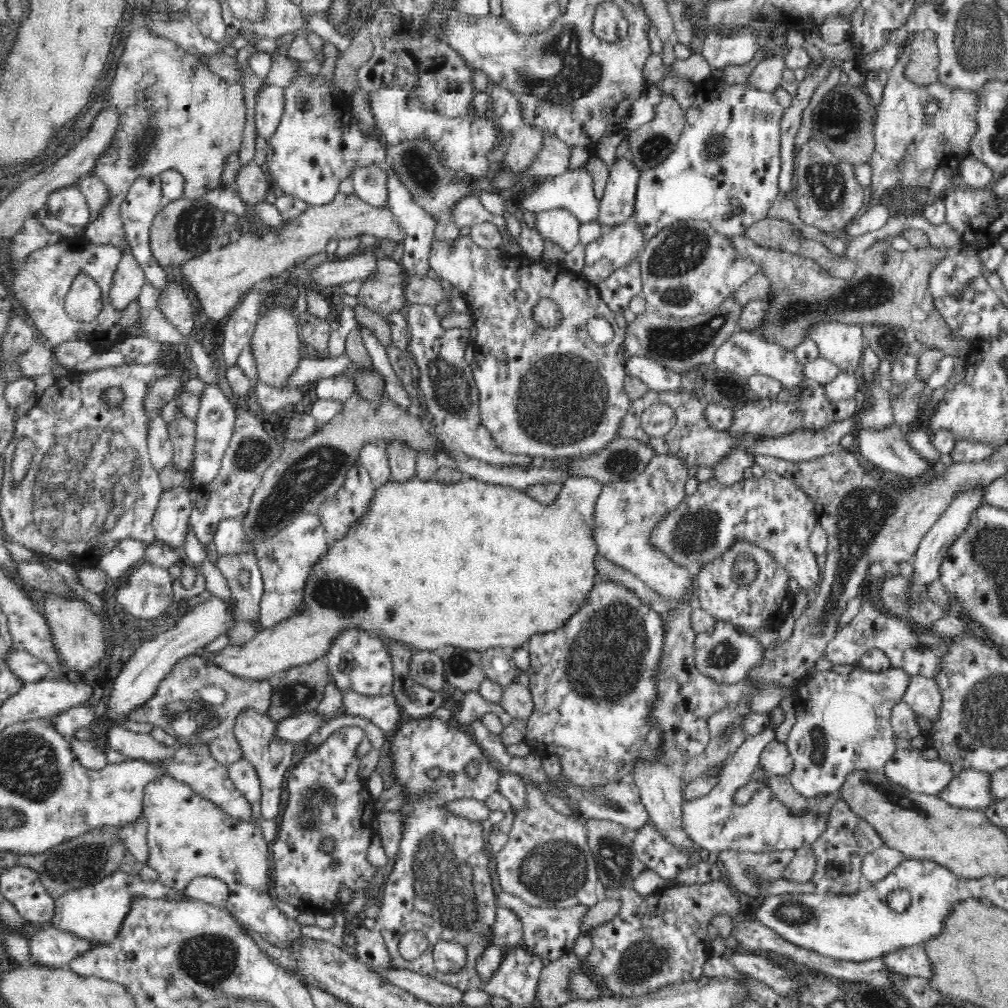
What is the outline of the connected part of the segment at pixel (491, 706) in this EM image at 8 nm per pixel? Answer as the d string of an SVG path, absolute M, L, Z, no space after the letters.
M466 692L464 693L464 700L460 710L457 710L454 714L456 722L468 726L472 720L477 720L487 712L493 712L500 718L503 728L508 727L512 722L512 716L508 716L506 711L500 703L488 702L485 700L479 692Z

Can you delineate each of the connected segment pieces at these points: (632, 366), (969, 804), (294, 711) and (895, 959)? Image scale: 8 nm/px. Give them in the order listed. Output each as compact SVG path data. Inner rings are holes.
M628 355L628 358L624 360L624 375L636 378L644 384L644 387L658 392L682 388L681 378L676 373L650 360L650 358Z
M963 768L940 797L960 809L982 812L998 801L992 785L992 773L974 768Z
M324 656L290 667L272 682L269 705L265 713L270 720L277 722L306 714L306 712L313 712L322 702L330 682L332 681L329 675L328 663Z
M912 946L906 950L898 950L894 954L888 954L884 960L889 968L900 972L906 978L935 980L934 964L924 947Z

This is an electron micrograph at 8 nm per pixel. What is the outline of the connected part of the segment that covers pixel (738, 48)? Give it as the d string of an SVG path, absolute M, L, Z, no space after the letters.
M741 26L741 29L730 37L716 32L706 35L701 54L712 66L712 69L726 69L732 66L746 66L758 50L753 29Z

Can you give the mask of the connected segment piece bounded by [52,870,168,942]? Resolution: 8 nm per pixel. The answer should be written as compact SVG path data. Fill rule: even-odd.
M118 870L100 883L80 890L68 890L55 900L55 914L52 917L53 926L70 931L90 941L110 941L114 938L121 923L132 894L144 894L146 898L159 900L168 894L167 888L160 887L158 881L145 883L140 875L127 875Z

